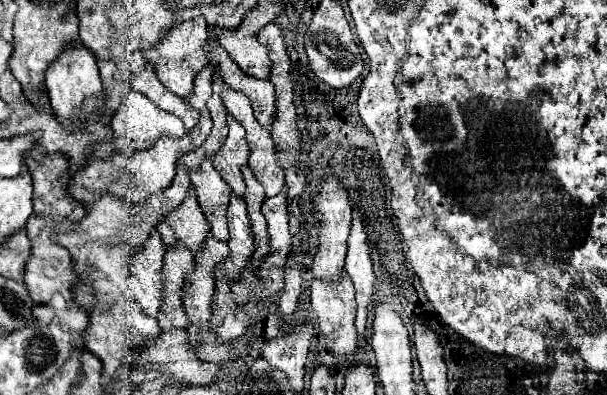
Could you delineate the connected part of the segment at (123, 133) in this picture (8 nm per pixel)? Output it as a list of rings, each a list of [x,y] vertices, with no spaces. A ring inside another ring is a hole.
[[[129,91],[125,95],[121,107],[113,115],[111,127],[115,133],[117,151],[145,151],[145,149],[151,149],[161,137],[185,137],[187,133],[185,125],[175,115],[161,111],[153,101],[149,101],[145,95],[137,91]]]

